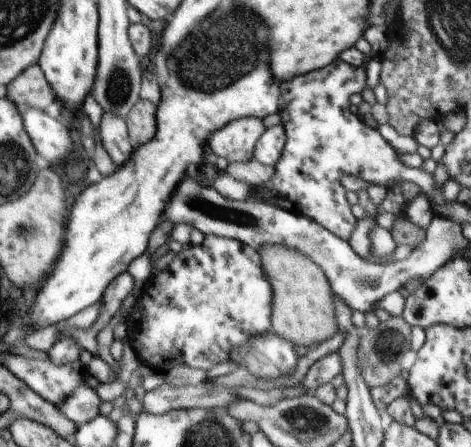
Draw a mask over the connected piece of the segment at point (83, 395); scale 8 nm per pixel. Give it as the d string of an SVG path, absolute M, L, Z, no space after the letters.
M82 384L73 394L69 394L61 404L57 404L57 408L71 422L82 425L100 414L102 402L103 400L97 396L95 390L86 384Z

